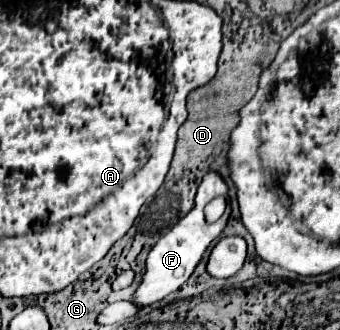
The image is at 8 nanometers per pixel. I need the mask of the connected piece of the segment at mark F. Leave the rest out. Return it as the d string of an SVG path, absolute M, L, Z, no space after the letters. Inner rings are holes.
M209 171L199 189L197 189L197 195L195 195L195 205L193 209L181 219L175 223L175 227L163 235L155 247L151 249L149 257L147 257L147 271L145 271L145 277L141 281L141 285L137 287L135 291L135 301L141 303L141 305L149 305L149 303L155 303L155 301L161 301L165 295L177 291L193 273L193 269L197 267L197 263L201 261L203 253L207 251L207 247L211 245L211 241L215 241L221 231L225 229L227 225L227 219L229 219L229 213L231 213L231 206L229 204L229 195L227 195L227 185L223 183L223 179L219 177L219 173L215 171ZM215 197L225 197L227 201L227 207L225 207L225 213L217 219L217 221L207 221L205 217L205 207L211 199Z

